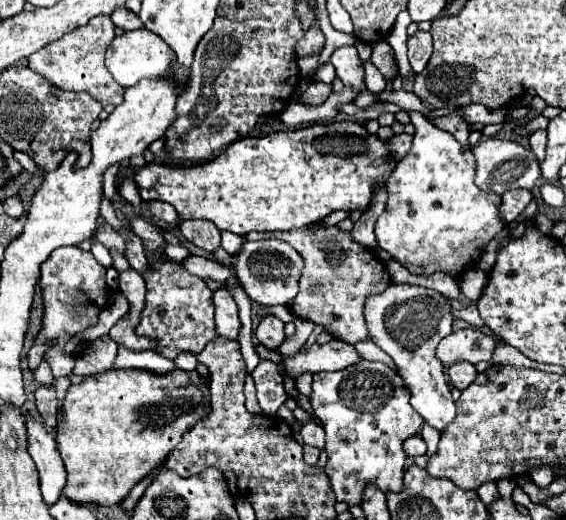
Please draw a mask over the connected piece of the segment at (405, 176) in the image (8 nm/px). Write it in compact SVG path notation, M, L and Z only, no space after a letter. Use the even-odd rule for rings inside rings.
M409 112L409 116L411 116L411 124L415 126L413 146L411 146L409 154L407 154L403 160L397 162L395 170L391 172L391 176L389 176L389 180L387 180L389 202L387 202L385 212L379 216L379 220L377 220L377 224L375 224L375 236L377 236L377 240L379 240L379 248L383 248L385 252L389 252L389 254L393 256L393 260L401 262L401 264L403 264L409 272L413 272L413 274L425 274L425 276L429 276L429 274L439 272L439 270L449 270L449 272L455 274L455 268L461 272L461 270L465 270L473 260L477 260L477 258L485 252L485 246L505 228L505 224L499 224L499 200L501 200L501 198L499 198L499 196L487 196L483 190L479 190L479 188L473 184L473 180L475 180L475 158L471 156L471 150L469 150L467 146L459 144L449 132L435 128L423 114L419 114L419 112Z

